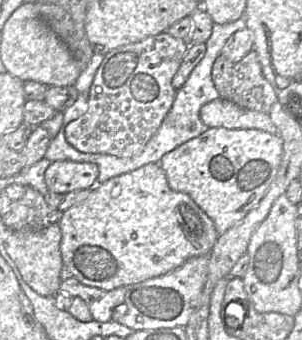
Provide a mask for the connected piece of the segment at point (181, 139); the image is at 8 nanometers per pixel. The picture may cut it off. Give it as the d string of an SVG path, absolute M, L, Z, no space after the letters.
M244 16L231 23L213 24L212 33L209 39L205 42L206 52L204 57L195 66L184 85L177 90L172 108L166 115L159 129L151 137L140 154L129 158L121 158L110 154L83 153L74 148L66 140L65 128L70 122L83 115L88 109L88 99L86 99L82 94L79 94L75 103L64 110L62 125L58 134L51 139L45 153L45 158L51 162L70 160L76 162L95 163L99 168L98 183L103 183L113 177L132 172L149 163L159 163L165 154L187 141L198 137L209 129L209 127L204 124L200 118L200 109L203 105L219 97L219 93L212 80L212 66L218 55L220 55L227 39L235 32L244 28L246 28L246 19Z

